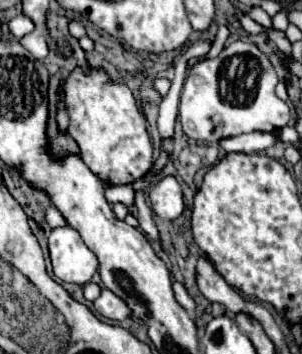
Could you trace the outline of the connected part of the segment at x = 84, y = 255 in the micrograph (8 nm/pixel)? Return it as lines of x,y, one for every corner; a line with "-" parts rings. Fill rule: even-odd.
71,226
53,228
49,234
49,254
53,274
61,282
87,284
97,272
97,256
85,246
79,232

